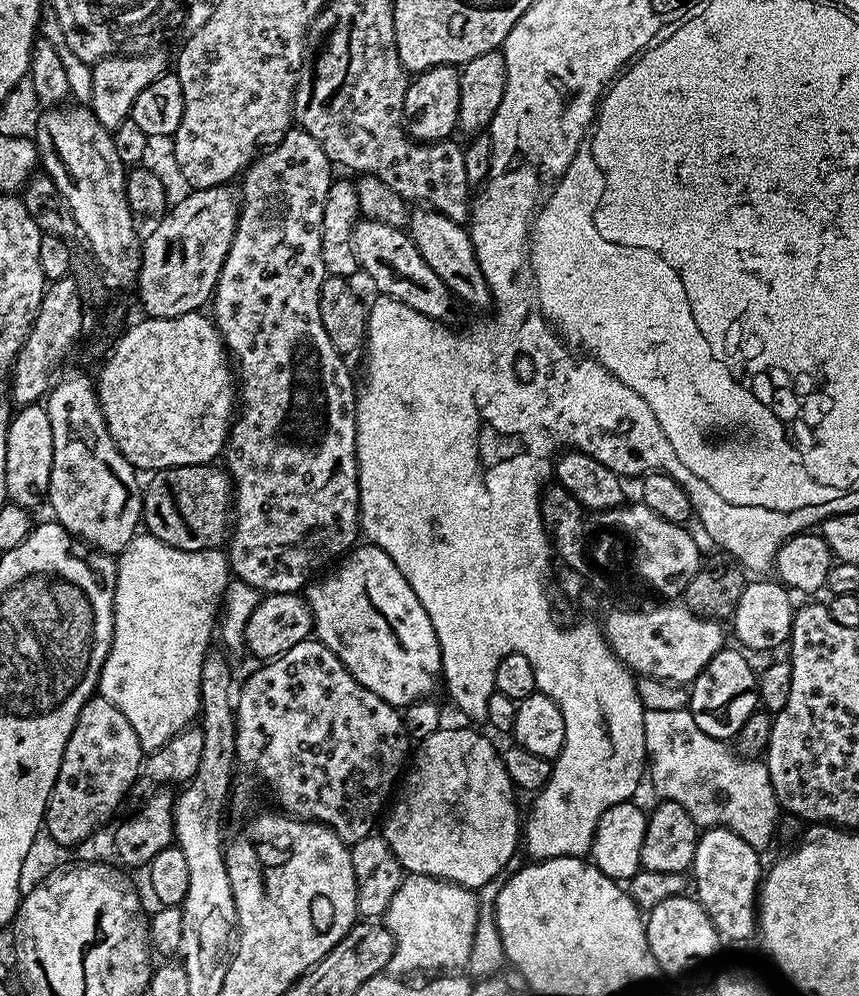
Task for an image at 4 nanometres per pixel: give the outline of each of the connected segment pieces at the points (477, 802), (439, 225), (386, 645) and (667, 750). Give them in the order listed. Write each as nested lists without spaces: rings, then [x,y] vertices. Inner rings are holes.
[[[442,726],[430,734],[430,738],[419,741],[417,748],[420,749],[417,752],[415,749],[410,767],[399,785],[396,805],[394,800],[383,817],[384,840],[405,873],[436,876],[451,884],[460,884],[463,888],[479,890],[501,875],[499,872],[507,866],[516,850],[516,844],[518,848],[521,841],[522,816],[520,820],[520,812],[516,809],[517,789],[510,774],[506,774],[506,766],[498,748],[496,752],[495,746],[472,728]]]
[[[416,206],[411,209],[408,217],[408,228],[414,246],[422,258],[426,258],[426,266],[446,282],[453,297],[472,308],[484,308],[493,303],[492,292],[488,289],[476,251],[472,245],[471,231],[464,224],[446,218],[446,214],[436,212],[427,206]]]
[[[375,544],[360,547],[353,547],[339,561],[337,572],[307,589],[315,639],[334,650],[346,670],[387,704],[403,706],[431,697],[436,683],[441,683],[442,669],[430,614],[426,614],[420,596],[414,594],[410,582],[394,566],[390,554]]]
[[[685,707],[674,710],[645,709],[643,716],[645,757],[657,797],[682,805],[697,827],[730,828],[764,852],[776,830],[780,807],[765,761],[744,757],[723,740],[710,738],[699,729],[692,712]]]

